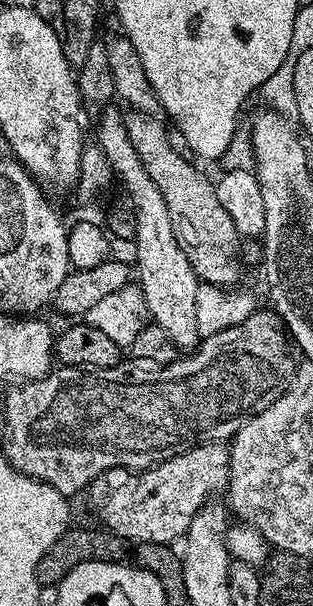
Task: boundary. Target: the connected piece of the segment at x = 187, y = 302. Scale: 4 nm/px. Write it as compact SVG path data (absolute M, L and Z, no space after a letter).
M114 105L105 106L103 109L105 111L101 115L96 127L96 137L94 139L106 155L113 174L117 177L118 181L122 181L122 185L126 189L126 193L132 203L133 209L130 213L135 222L134 242L136 241L136 265L134 261L134 273L135 276L136 273L140 276L138 288L144 294L148 316L155 324L162 327L162 331L166 331L166 335L170 335L170 339L176 344L177 350L191 351L202 340L198 331L197 312L194 311L196 292L201 282L198 280L196 272L190 267L186 255L182 255L182 247L178 247L178 239L174 235L174 227L170 223L170 211L167 211L161 191L155 186L154 181L150 179L150 175L146 174L145 165L138 158L138 153L134 150L134 145L130 142L129 135L126 134L123 112L120 113L114 108Z

